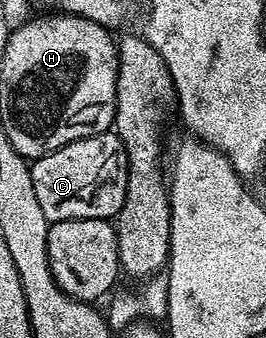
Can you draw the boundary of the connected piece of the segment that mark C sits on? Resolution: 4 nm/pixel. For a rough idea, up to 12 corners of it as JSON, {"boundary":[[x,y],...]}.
{"boundary":[[113,130],[32,161],[50,222],[112,221],[127,194]]}

